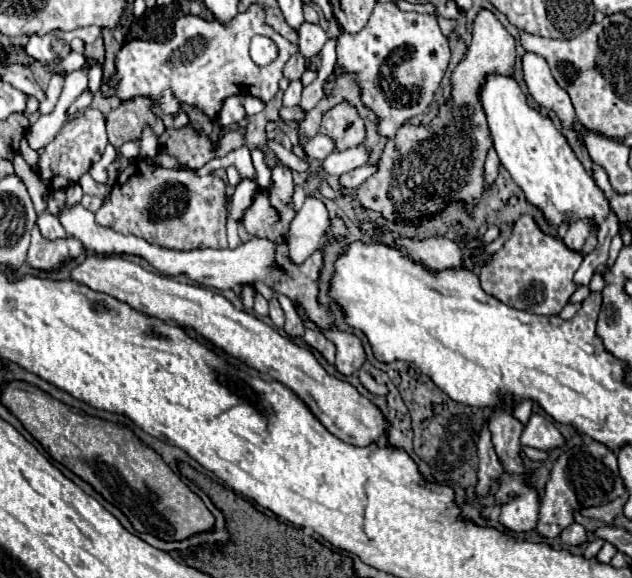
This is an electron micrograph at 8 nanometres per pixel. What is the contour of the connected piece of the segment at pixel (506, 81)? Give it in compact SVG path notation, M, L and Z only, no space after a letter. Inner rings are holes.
M487 76L479 98L487 114L497 156L509 170L515 184L523 190L527 202L539 208L553 226L561 226L563 222L573 224L581 218L589 218L597 230L609 214L607 198L595 186L591 174L575 158L565 136L547 116L527 104L517 80L511 76Z

